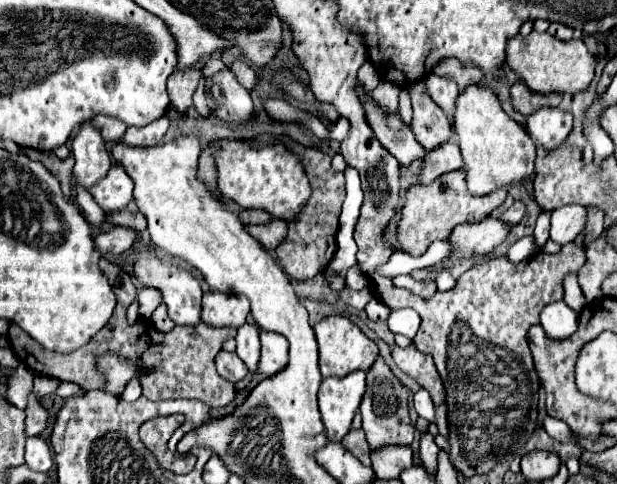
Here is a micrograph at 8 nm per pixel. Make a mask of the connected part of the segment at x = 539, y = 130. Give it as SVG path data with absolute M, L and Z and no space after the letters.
M542 107L528 117L528 133L544 149L556 149L572 131L572 113L558 107Z

